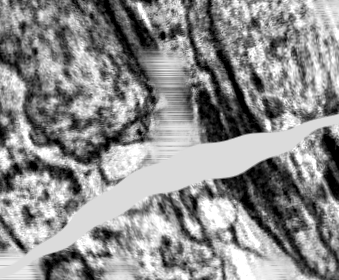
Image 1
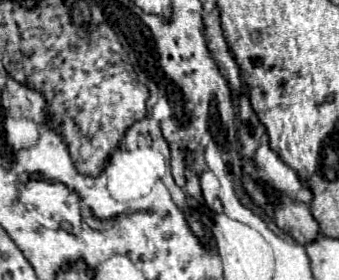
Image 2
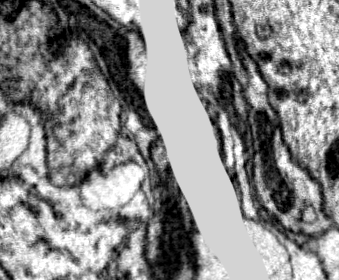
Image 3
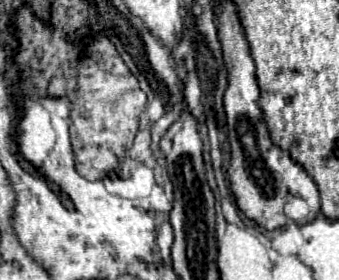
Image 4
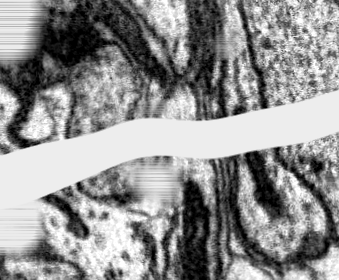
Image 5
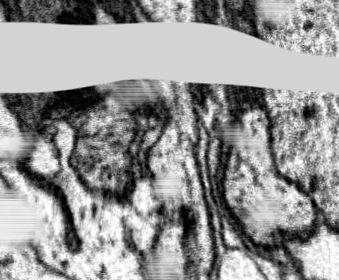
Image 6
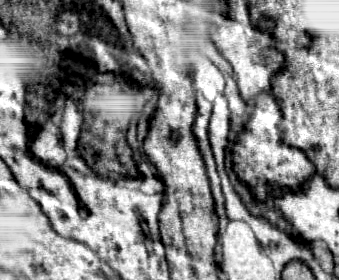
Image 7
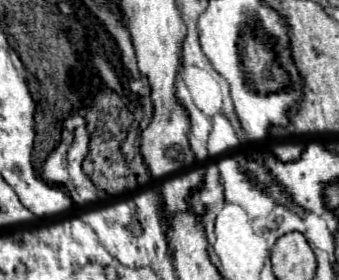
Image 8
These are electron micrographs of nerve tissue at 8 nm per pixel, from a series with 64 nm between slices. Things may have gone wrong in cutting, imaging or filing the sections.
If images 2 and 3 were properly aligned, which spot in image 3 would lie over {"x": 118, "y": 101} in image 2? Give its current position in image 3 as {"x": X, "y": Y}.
{"x": 97, "y": 118}

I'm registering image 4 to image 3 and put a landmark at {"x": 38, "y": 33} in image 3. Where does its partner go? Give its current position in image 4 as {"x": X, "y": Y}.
{"x": 67, "y": 26}

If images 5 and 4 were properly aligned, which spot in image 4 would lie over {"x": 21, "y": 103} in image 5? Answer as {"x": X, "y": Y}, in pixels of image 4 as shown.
{"x": 23, "y": 108}

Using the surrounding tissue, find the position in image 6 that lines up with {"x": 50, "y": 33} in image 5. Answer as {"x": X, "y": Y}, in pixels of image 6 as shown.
{"x": 55, "y": 16}

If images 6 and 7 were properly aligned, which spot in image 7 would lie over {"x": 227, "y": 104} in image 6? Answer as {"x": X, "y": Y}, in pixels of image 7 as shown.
{"x": 229, "y": 80}

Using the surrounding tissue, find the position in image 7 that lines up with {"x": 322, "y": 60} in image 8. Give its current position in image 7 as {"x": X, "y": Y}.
{"x": 316, "y": 42}

